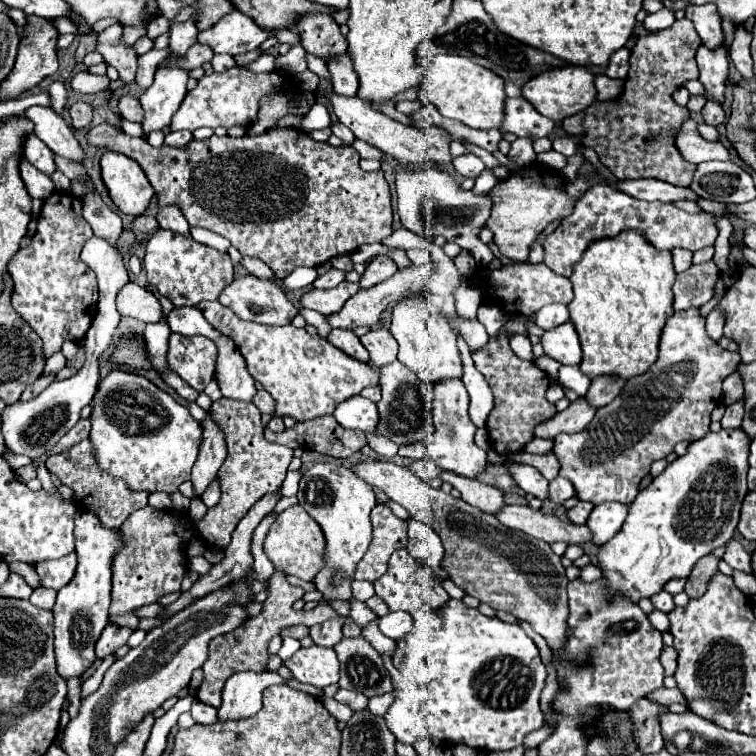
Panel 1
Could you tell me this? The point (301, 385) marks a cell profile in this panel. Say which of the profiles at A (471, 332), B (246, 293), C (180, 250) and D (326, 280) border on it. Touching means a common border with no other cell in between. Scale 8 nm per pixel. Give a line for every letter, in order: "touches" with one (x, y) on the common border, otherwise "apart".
A: apart
B: touches (249, 320)
C: touches (207, 300)
D: apart

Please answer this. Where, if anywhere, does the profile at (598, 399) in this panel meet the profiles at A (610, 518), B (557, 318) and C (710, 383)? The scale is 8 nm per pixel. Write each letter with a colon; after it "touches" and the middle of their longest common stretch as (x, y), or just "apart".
A: apart
B: apart
C: touches (614, 398)

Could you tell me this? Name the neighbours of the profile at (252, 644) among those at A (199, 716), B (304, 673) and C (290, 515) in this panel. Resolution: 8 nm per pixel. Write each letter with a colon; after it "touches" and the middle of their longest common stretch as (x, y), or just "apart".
A: touches (206, 703)
B: apart
C: touches (282, 571)

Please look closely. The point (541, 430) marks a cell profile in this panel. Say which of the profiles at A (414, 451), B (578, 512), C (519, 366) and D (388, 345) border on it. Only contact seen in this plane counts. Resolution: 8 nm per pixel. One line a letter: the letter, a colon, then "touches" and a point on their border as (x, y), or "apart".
A: apart
B: apart
C: touches (540, 422)
D: apart

